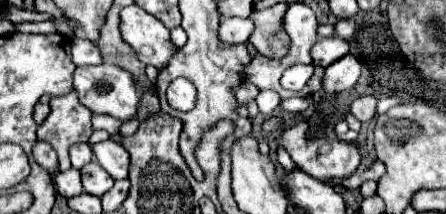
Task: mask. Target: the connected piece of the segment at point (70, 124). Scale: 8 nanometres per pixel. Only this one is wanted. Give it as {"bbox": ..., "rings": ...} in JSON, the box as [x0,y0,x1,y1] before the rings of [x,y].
{"bbox":[37,89,93,171],"rings":[[[75,89],[51,99],[51,115],[37,127],[37,137],[53,145],[59,155],[59,171],[69,169],[69,147],[85,143],[93,133],[91,111],[79,103]]]}

